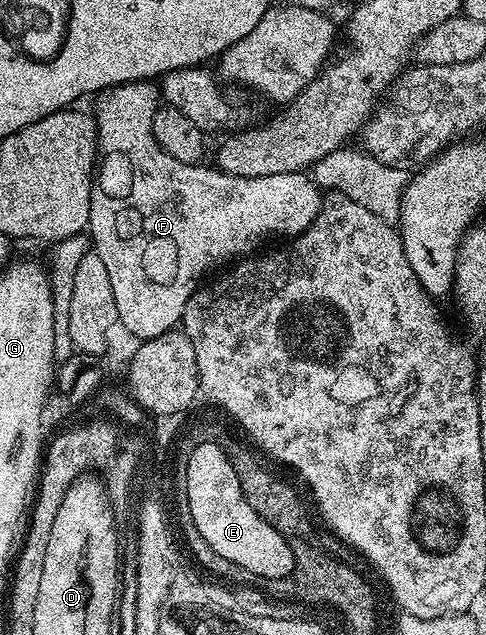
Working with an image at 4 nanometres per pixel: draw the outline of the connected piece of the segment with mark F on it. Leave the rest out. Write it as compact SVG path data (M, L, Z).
M153 82L121 83L115 87L107 87L97 96L97 99L98 104L92 108L92 114L95 123L98 124L98 158L96 160L94 188L90 194L88 235L92 240L92 251L99 255L100 259L104 261L105 268L108 269L113 296L116 297L116 310L119 313L121 330L135 335L135 340L141 341L160 337L166 331L175 330L182 322L184 305L188 305L188 297L192 297L192 293L198 290L203 282L202 274L205 271L212 270L217 263L222 263L225 259L238 261L249 256L255 250L253 247L257 245L258 239L264 238L265 235L270 239L276 238L277 235L297 237L302 232L307 231L312 225L312 221L316 221L316 217L321 213L324 206L324 195L320 188L314 184L313 178L309 174L293 171L292 173L272 173L272 177L236 177L219 171L212 165L202 167L203 165L181 163L176 161L176 157L164 153L164 149L158 144L154 136L154 115L160 106L160 91Z

